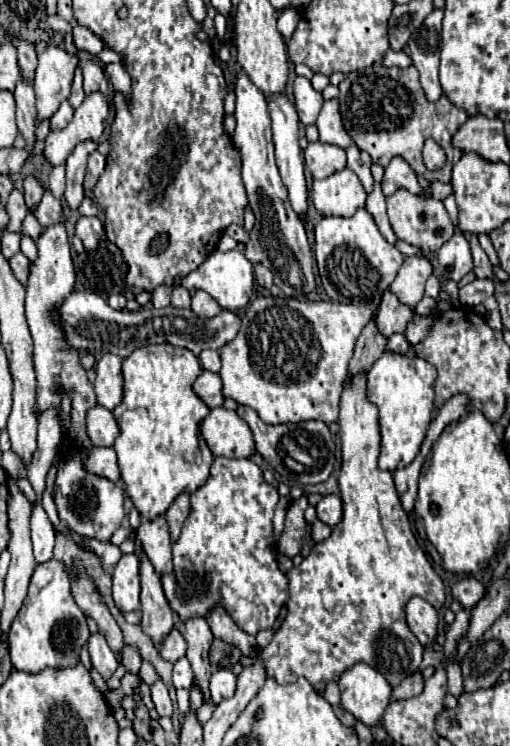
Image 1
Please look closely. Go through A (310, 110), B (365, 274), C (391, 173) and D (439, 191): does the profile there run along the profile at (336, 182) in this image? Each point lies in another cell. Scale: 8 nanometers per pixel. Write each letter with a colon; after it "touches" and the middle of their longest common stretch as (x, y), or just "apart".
A: apart
B: touches (343, 216)
C: apart
D: apart

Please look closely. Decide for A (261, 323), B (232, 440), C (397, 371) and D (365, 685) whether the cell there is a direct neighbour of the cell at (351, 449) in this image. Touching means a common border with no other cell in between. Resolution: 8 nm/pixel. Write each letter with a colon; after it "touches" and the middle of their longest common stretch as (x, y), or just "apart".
A: touches (339, 399)
B: apart
C: touches (378, 424)
D: touches (371, 667)

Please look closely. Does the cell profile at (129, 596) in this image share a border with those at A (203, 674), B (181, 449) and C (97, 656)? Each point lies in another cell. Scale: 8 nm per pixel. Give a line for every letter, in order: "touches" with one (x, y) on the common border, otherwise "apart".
A: apart
B: apart
C: apart

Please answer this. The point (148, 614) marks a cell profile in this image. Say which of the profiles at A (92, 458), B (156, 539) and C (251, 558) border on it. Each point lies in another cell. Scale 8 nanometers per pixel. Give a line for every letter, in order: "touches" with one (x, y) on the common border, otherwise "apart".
A: apart
B: touches (148, 558)
C: touches (165, 597)

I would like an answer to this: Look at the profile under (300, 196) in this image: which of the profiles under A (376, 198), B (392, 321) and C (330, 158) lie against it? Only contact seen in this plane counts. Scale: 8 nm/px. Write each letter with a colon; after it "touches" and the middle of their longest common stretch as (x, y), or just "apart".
A: apart
B: apart
C: touches (304, 161)

